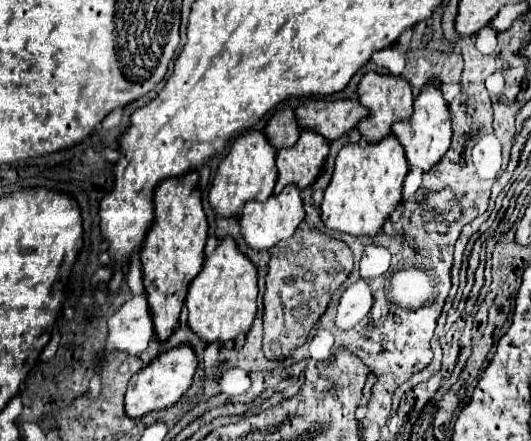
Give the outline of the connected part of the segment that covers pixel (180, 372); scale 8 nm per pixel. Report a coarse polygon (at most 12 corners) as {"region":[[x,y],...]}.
{"region":[[173,347],[137,371],[125,411],[167,409],[191,387],[193,347]]}

